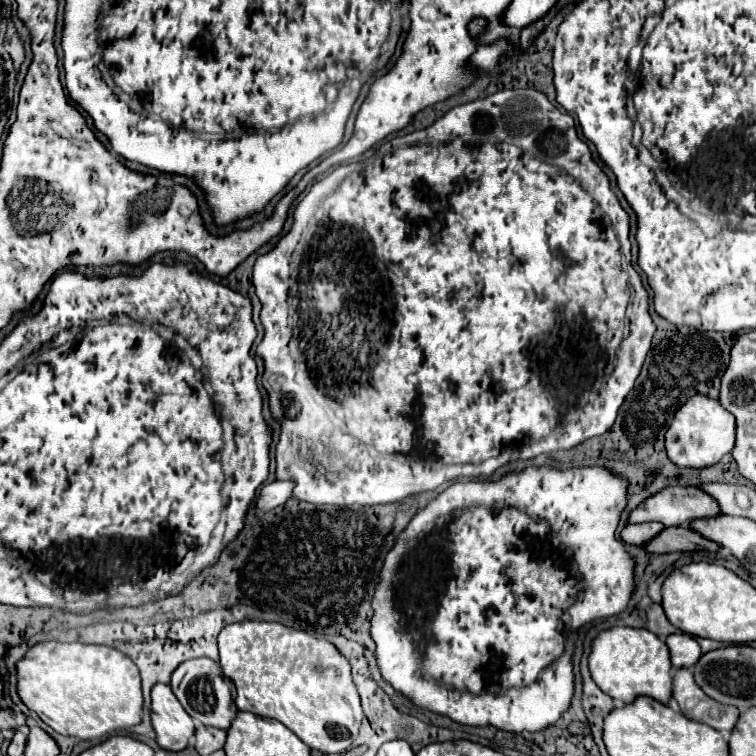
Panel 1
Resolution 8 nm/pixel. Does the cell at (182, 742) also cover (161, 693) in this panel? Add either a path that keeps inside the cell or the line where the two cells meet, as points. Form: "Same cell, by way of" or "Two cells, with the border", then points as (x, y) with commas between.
Same cell, by way of (163, 714)

